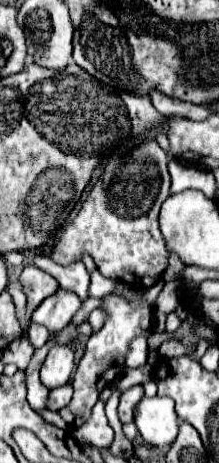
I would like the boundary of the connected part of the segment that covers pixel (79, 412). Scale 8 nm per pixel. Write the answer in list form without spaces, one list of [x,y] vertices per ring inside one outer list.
[[[107,296],[103,298],[103,310],[109,312],[109,318],[105,322],[105,326],[95,332],[85,348],[85,356],[81,358],[77,370],[75,370],[75,378],[73,378],[73,400],[69,402],[69,406],[65,406],[63,410],[59,410],[61,418],[69,424],[69,426],[83,426],[91,414],[91,408],[95,406],[95,402],[99,400],[99,394],[113,384],[123,372],[125,372],[125,354],[127,348],[131,344],[133,338],[137,336],[149,336],[155,320],[153,320],[153,308],[151,304],[137,304],[137,308],[133,304],[127,304],[127,300],[123,300],[123,296]]]

